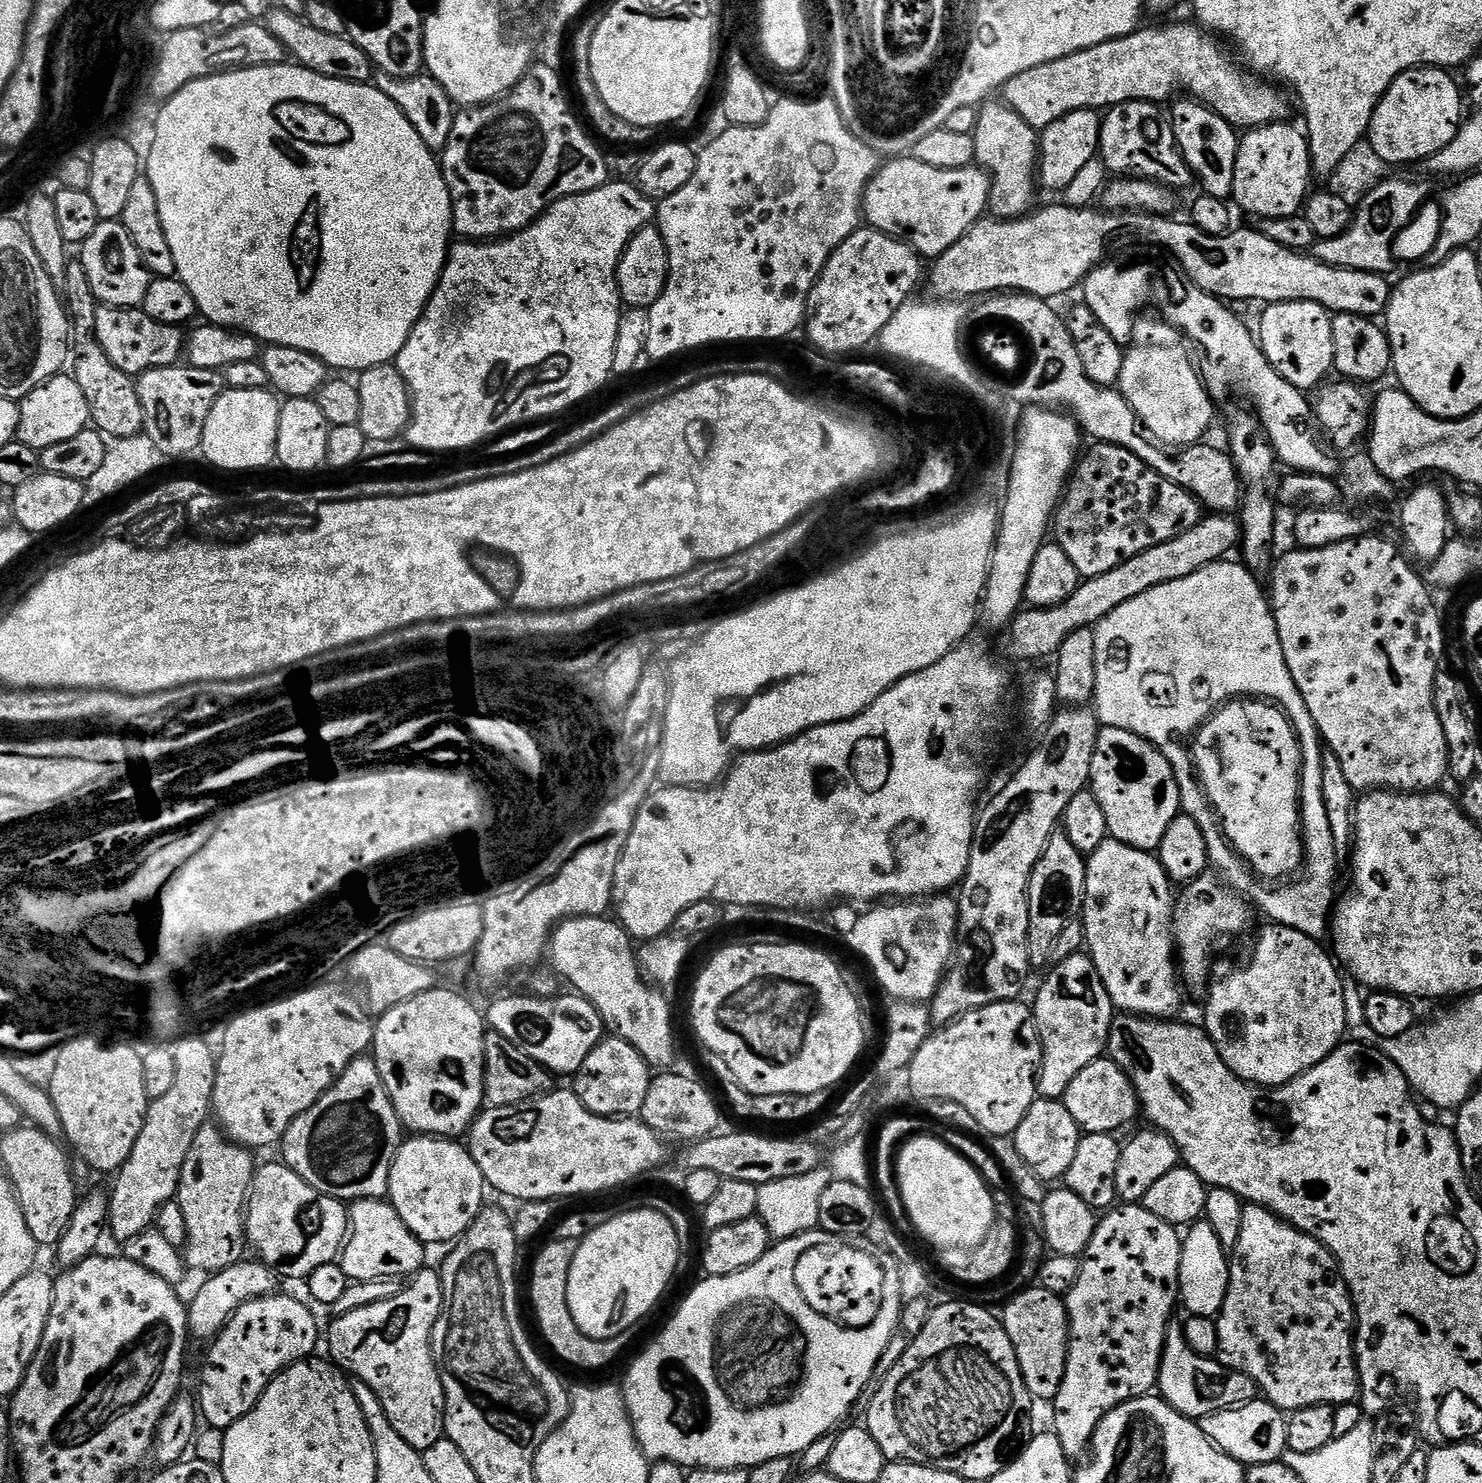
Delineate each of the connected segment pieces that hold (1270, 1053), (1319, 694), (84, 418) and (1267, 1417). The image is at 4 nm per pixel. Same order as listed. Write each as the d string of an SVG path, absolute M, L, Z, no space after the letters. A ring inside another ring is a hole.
M1272 922L1267 926L1269 928L1261 930L1260 937L1252 948L1252 957L1245 968L1236 968L1225 976L1217 975L1211 981L1212 993L1209 994L1208 1005L1204 1008L1202 1027L1216 1044L1228 1069L1237 1078L1247 1080L1253 1086L1281 1088L1286 1082L1321 1064L1345 1039L1349 1031L1344 1001L1346 980L1337 961L1329 955L1326 948L1324 953L1323 946L1315 937L1288 928L1285 924ZM1232 1020L1244 1020L1241 1036L1234 1041Z
M1376 535L1361 536L1359 540L1347 540L1341 544L1326 546L1322 550L1291 550L1281 560L1279 557L1270 569L1272 617L1276 619L1278 638L1282 642L1282 654L1290 670L1290 678L1294 678L1298 694L1302 694L1302 702L1310 714L1315 731L1328 743L1327 751L1333 752L1338 762L1342 762L1342 774L1346 774L1346 782L1350 782L1352 789L1360 794L1369 790L1409 794L1431 792L1439 789L1444 776L1446 780L1449 775L1446 734L1442 734L1442 722L1434 706L1434 682L1436 673L1442 668L1440 659L1444 656L1444 628L1440 625L1440 612L1428 593L1430 588L1425 577L1421 573L1419 576L1408 565L1409 557L1403 551L1400 553L1390 541Z
M57 374L42 382L30 394L26 394L19 401L20 417L18 418L19 443L30 446L40 453L46 446L54 446L82 434L84 428L89 427L92 415L90 406L86 406L86 398L78 387L78 382L70 374Z
M1257 1398L1237 1408L1227 1408L1203 1416L1198 1423L1202 1434L1210 1438L1214 1447L1220 1448L1230 1458L1245 1466L1275 1464L1283 1457L1288 1446L1286 1442L1288 1422L1285 1413L1263 1398Z

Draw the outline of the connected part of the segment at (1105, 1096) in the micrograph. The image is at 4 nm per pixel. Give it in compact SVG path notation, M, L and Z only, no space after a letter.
M1101 1058L1090 1062L1070 1086L1066 1086L1063 1096L1066 1110L1070 1110L1070 1118L1080 1128L1081 1133L1087 1134L1116 1134L1119 1128L1124 1128L1135 1116L1138 1116L1138 1101L1136 1091L1126 1074L1111 1060Z

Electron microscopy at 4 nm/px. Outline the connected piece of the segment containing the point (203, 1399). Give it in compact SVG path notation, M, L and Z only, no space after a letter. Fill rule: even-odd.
M280 1295L258 1296L246 1302L211 1341L198 1395L198 1412L207 1427L229 1428L262 1398L275 1376L291 1364L309 1359L316 1343L321 1343L322 1328L316 1325L315 1314L302 1301Z

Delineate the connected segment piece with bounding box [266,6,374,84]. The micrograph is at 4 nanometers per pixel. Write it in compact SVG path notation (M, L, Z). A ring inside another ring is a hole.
M279 6L273 7L267 13L266 23L270 34L274 34L274 38L278 38L278 42L282 42L282 46L286 46L289 57L300 67L309 68L311 72L317 72L326 78L334 78L342 82L366 84L373 79L372 60L347 35L335 36L316 30L297 13L287 12Z

